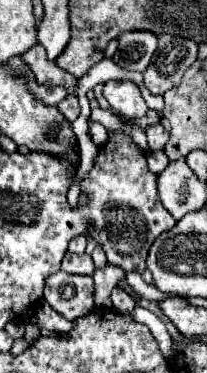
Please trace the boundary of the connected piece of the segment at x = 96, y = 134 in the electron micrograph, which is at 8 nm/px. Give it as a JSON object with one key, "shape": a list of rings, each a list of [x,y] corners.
{"shape":[[[90,122],[88,124],[88,134],[90,134],[90,140],[96,144],[96,146],[102,146],[106,142],[106,128],[100,126],[100,122]]]}

